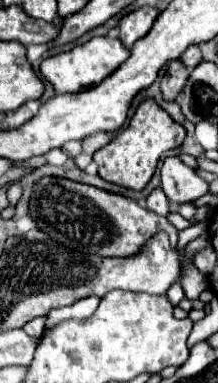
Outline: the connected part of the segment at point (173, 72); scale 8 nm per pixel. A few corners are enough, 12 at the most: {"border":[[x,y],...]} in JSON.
{"border":[[179,59],[169,63],[161,79],[161,95],[175,101],[189,77]]}

